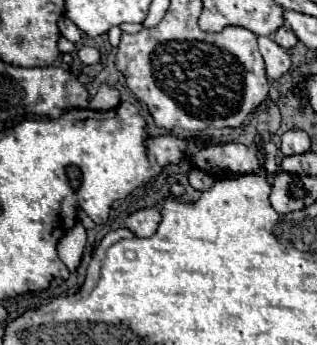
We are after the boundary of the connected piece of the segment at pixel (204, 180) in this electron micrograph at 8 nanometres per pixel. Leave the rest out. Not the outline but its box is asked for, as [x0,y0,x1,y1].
[189,169,215,191]

